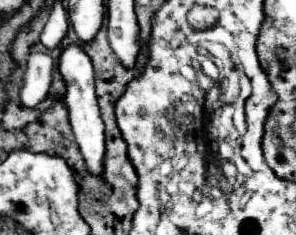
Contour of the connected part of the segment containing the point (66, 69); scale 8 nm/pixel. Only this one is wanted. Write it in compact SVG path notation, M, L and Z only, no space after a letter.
M72 44L68 46L64 52L62 52L62 58L60 58L60 72L66 80L66 96L64 96L64 102L68 106L68 112L70 112L70 124L72 124L72 130L74 130L74 136L76 136L76 142L80 146L80 152L84 156L84 162L86 162L86 168L92 176L98 176L102 178L104 174L104 154L106 154L106 146L104 146L104 122L102 122L102 116L100 116L100 108L98 108L98 100L96 100L96 94L94 94L94 72L92 72L92 62L88 58L88 54Z

